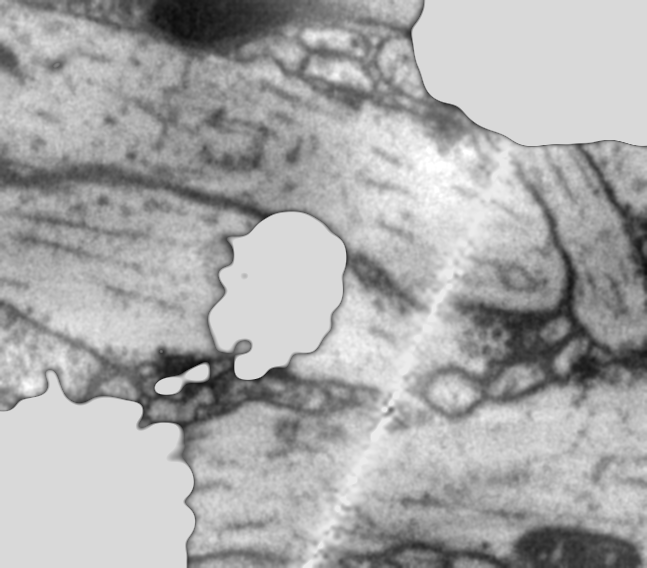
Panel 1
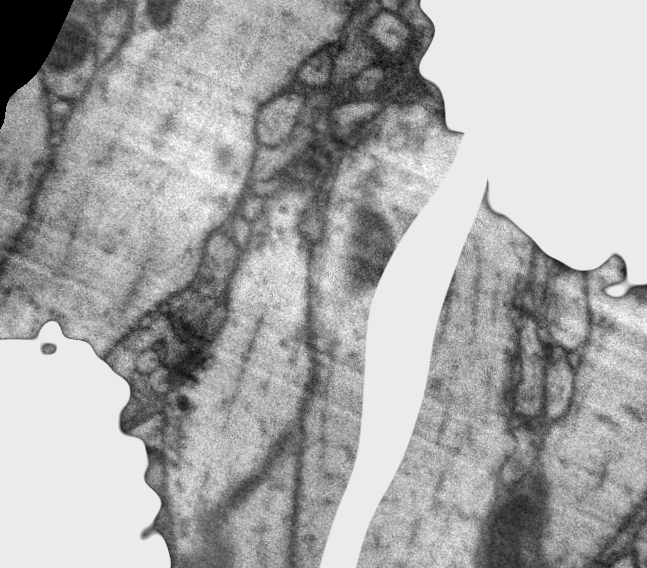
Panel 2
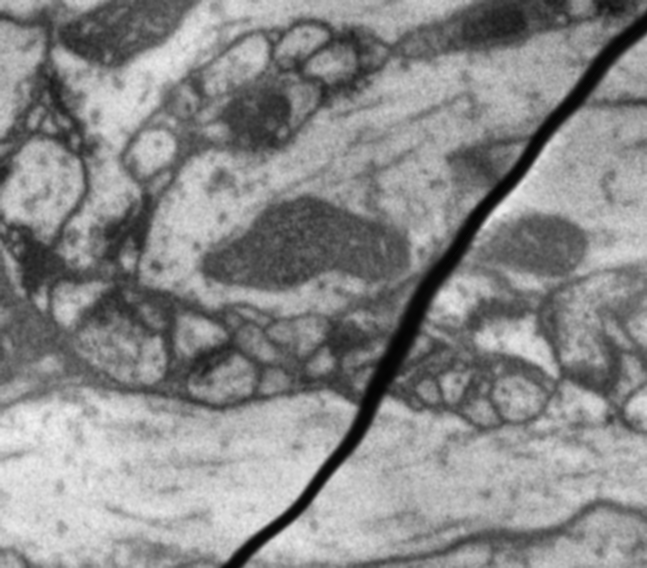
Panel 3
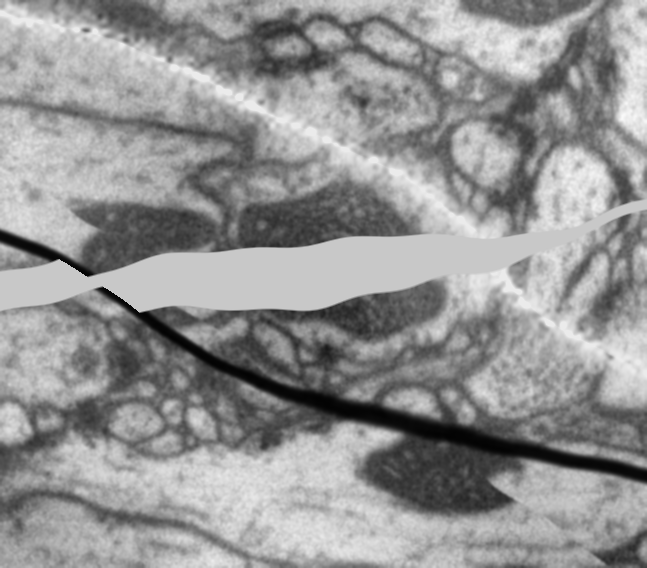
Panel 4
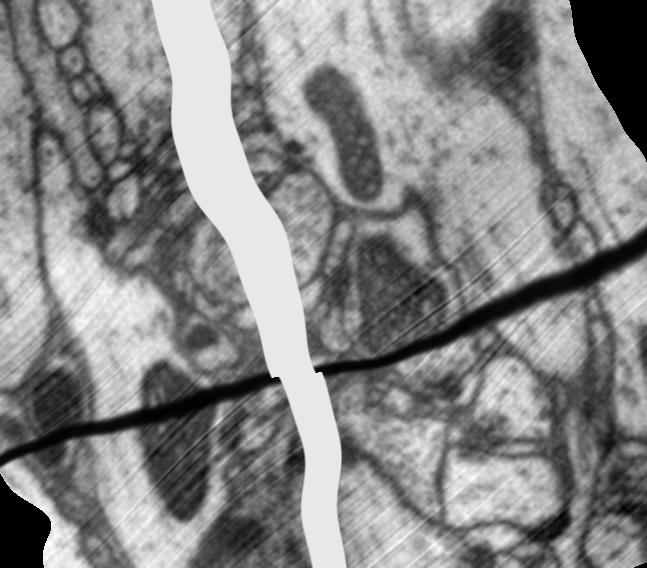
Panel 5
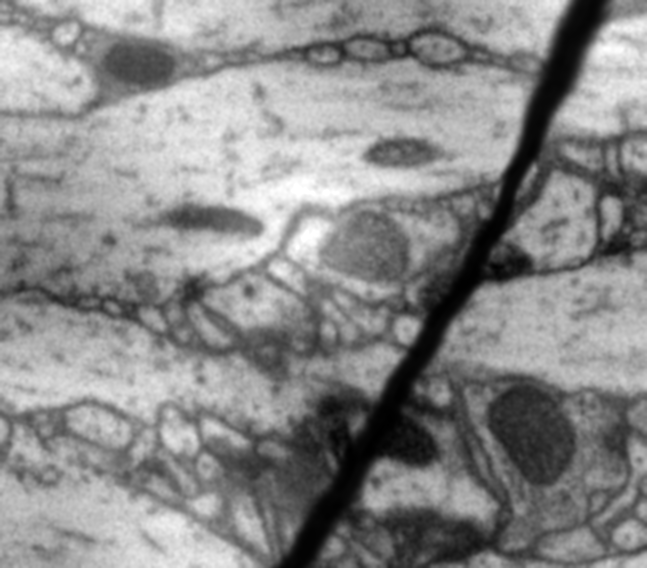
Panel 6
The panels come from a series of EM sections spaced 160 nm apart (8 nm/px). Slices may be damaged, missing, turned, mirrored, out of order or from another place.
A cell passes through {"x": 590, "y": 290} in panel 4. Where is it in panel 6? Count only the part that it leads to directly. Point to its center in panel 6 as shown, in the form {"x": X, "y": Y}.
{"x": 612, "y": 211}

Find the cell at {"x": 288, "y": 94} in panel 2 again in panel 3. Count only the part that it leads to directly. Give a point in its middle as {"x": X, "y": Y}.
{"x": 227, "y": 379}

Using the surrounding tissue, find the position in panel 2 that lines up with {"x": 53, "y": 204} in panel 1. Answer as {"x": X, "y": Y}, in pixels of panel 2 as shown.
{"x": 252, "y": 554}

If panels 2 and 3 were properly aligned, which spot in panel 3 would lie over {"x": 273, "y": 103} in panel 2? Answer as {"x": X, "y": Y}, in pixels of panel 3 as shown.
{"x": 201, "y": 405}

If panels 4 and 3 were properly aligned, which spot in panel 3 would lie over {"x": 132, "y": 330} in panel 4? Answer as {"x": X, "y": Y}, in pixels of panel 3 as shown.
{"x": 530, "y": 305}

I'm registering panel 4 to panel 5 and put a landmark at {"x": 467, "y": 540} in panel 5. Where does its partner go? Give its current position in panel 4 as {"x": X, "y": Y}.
{"x": 590, "y": 286}

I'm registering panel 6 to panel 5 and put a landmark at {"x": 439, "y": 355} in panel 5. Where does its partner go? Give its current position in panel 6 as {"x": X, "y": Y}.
{"x": 472, "y": 231}

